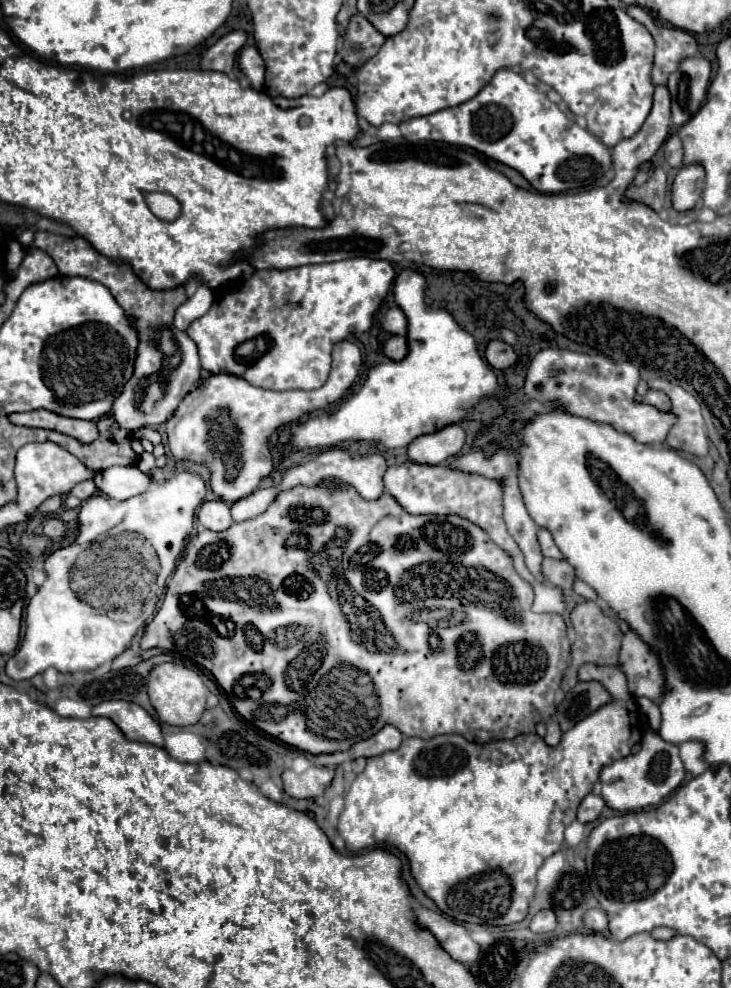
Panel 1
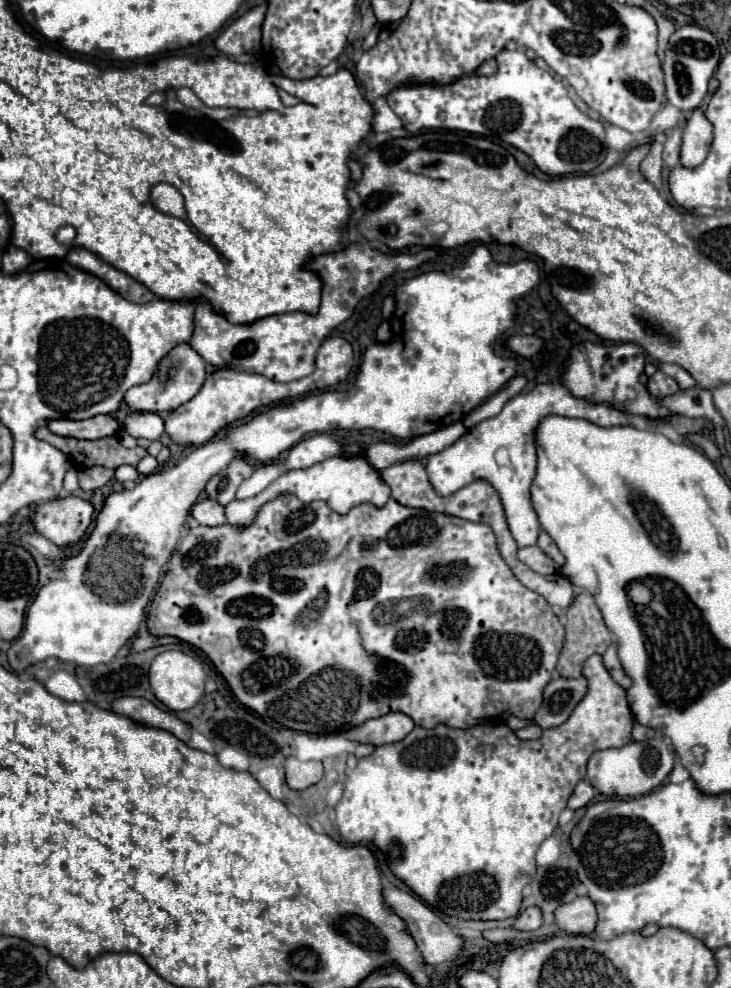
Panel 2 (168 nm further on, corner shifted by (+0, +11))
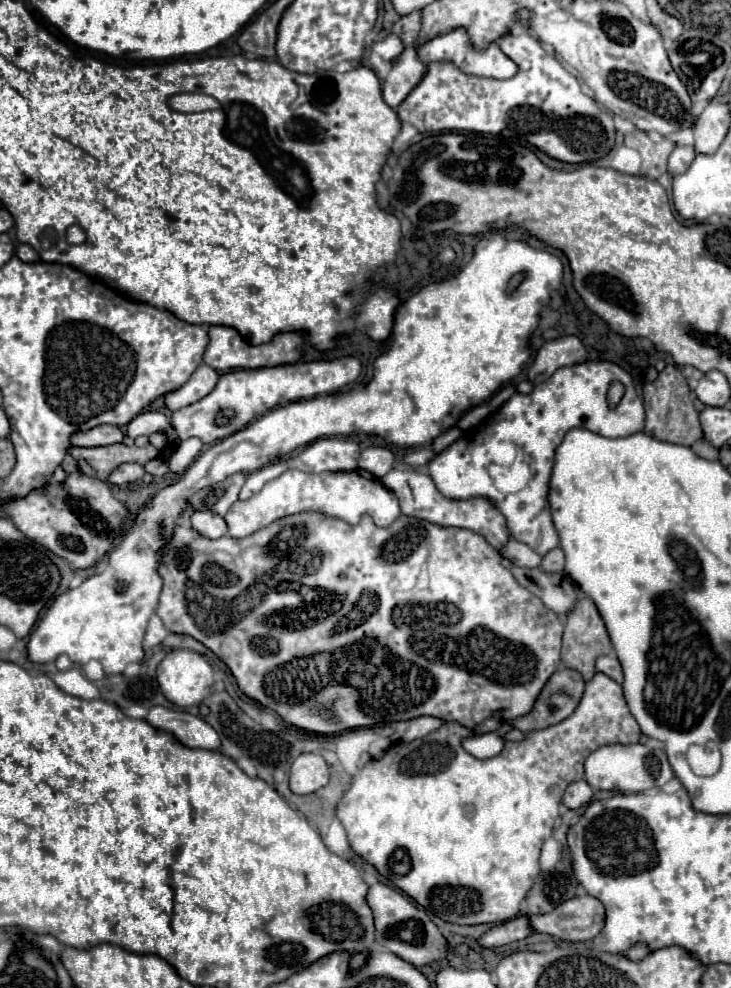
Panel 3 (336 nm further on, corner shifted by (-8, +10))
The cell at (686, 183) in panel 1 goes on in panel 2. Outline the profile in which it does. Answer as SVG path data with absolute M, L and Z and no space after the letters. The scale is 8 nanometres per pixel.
M695 109L687 119L683 129L683 145L681 145L681 165L693 169L705 161L713 141L713 125L705 117L703 109Z

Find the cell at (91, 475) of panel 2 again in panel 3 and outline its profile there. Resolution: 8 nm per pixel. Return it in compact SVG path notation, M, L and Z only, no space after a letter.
M121 464L117 470L113 470L113 474L109 474L109 482L111 484L129 484L139 480L145 474L141 464Z

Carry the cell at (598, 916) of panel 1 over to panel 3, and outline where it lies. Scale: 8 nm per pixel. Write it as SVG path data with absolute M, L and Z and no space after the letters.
M575 896L559 904L553 912L533 916L535 932L545 932L569 942L593 940L605 924L605 908L593 896Z

